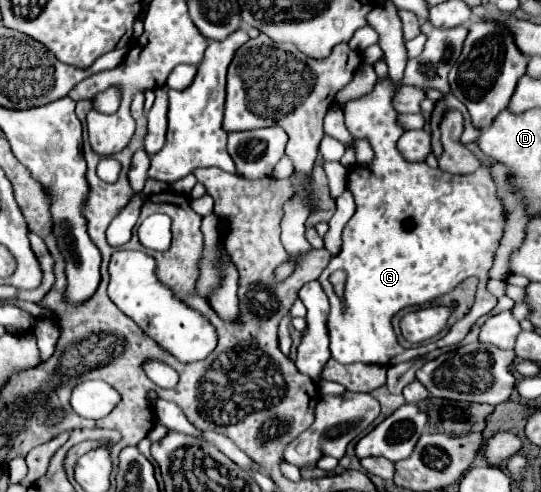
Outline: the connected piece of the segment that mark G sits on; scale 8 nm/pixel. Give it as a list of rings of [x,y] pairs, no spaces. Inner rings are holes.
[[[424,24],[424,32],[428,34],[426,50],[408,60],[404,80],[394,82],[390,78],[378,78],[372,92],[348,102],[342,108],[348,132],[354,138],[370,140],[374,160],[368,166],[354,164],[348,172],[346,188],[354,196],[356,214],[344,228],[342,252],[330,260],[318,278],[326,296],[330,298],[330,352],[340,364],[362,362],[394,366],[416,356],[426,356],[434,348],[458,344],[476,324],[476,320],[488,314],[498,302],[488,292],[486,284],[490,280],[490,268],[504,234],[506,212],[496,194],[490,168],[480,166],[472,174],[456,176],[426,164],[410,164],[396,148],[404,128],[400,126],[398,112],[392,106],[394,94],[402,86],[414,86],[424,92],[430,88],[448,92],[450,64],[456,62],[468,28],[456,26],[444,30]],[[334,270],[346,270],[348,274],[344,302],[340,302],[332,284],[328,282],[328,276]],[[468,276],[480,278],[472,312],[464,320],[456,322],[438,342],[422,348],[402,348],[392,328],[392,316],[402,308],[424,306],[438,296],[452,292]]]

